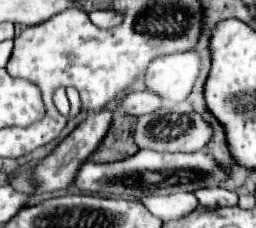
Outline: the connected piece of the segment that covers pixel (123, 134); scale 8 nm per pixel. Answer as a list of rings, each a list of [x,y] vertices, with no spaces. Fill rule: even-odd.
[[[114,113],[110,131],[98,145],[98,151],[90,155],[90,161],[94,163],[110,163],[110,161],[120,161],[138,151],[134,143],[130,143],[130,123],[134,123],[136,117],[126,115],[126,113]]]

